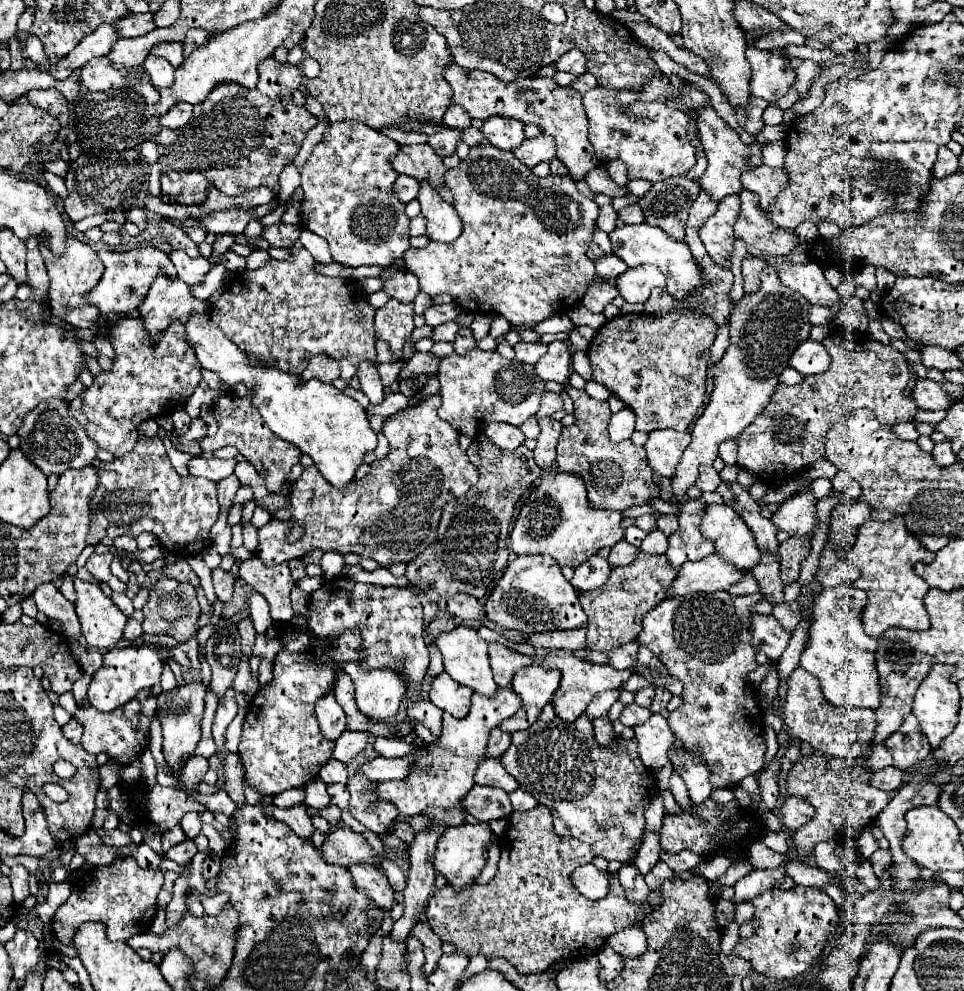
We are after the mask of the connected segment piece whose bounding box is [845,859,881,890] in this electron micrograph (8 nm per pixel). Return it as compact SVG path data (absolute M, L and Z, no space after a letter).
M866 859L849 863L845 869L845 873L846 875L856 876L869 890L877 890L881 885L873 872L870 862Z

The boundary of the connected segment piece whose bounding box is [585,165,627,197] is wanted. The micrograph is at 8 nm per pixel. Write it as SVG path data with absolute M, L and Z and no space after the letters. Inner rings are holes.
M597 165L593 171L589 171L585 181L587 181L587 185L591 187L593 193L605 193L609 197L619 197L619 195L627 193L627 189L621 189L613 183L613 179L609 177L609 173L603 165Z

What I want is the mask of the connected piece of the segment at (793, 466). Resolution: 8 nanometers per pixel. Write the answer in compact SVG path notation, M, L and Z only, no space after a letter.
M831 333L825 341L825 347L829 347L831 365L821 375L809 375L803 379L801 385L779 385L775 389L775 395L771 397L767 409L755 417L755 421L737 437L739 439L739 453L737 453L737 465L749 469L759 481L763 481L767 487L777 487L781 481L791 479L807 471L815 461L825 459L825 435L829 439L829 433L834 425L855 411L857 407L869 407L875 417L883 425L897 425L897 423L913 423L919 407L915 405L915 399L911 395L905 395L907 383L913 379L909 363L905 355L891 345L883 345L881 341L871 339L867 333Z

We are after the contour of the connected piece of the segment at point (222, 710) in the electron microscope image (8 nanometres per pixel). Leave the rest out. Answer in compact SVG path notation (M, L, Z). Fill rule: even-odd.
M233 689L227 691L227 695L219 701L219 707L217 707L217 713L215 713L215 721L213 721L213 741L217 745L217 753L223 751L227 727L229 727L229 723L233 721L235 713L237 713L237 703L235 703L233 695L235 695Z

